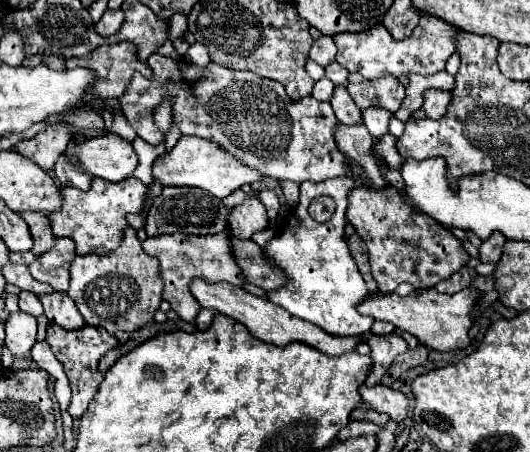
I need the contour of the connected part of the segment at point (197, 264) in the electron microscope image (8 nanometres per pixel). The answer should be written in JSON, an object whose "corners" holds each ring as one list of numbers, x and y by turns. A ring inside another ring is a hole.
{"corners":[[232,230,214,234,214,236,192,236,192,234,162,234,156,238,146,238,142,248,146,254,152,254,160,260,160,272,164,278,164,298,170,302,172,310,186,322,194,322,200,310,198,300,190,292,190,282,200,278,204,282,228,282,234,286,244,286,246,278,236,264,232,250]]}

